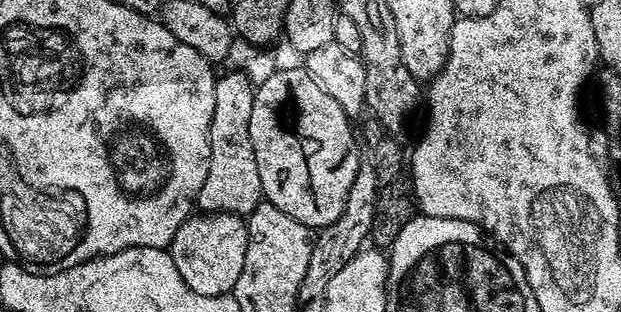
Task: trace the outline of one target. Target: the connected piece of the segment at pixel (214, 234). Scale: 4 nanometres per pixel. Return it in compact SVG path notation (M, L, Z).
M205 212L203 215L193 215L184 220L174 235L170 252L174 267L178 267L178 275L182 275L190 291L198 291L198 295L204 296L222 296L231 294L236 288L238 275L242 275L242 263L246 263L247 242L248 223L243 216L236 216L235 213Z

